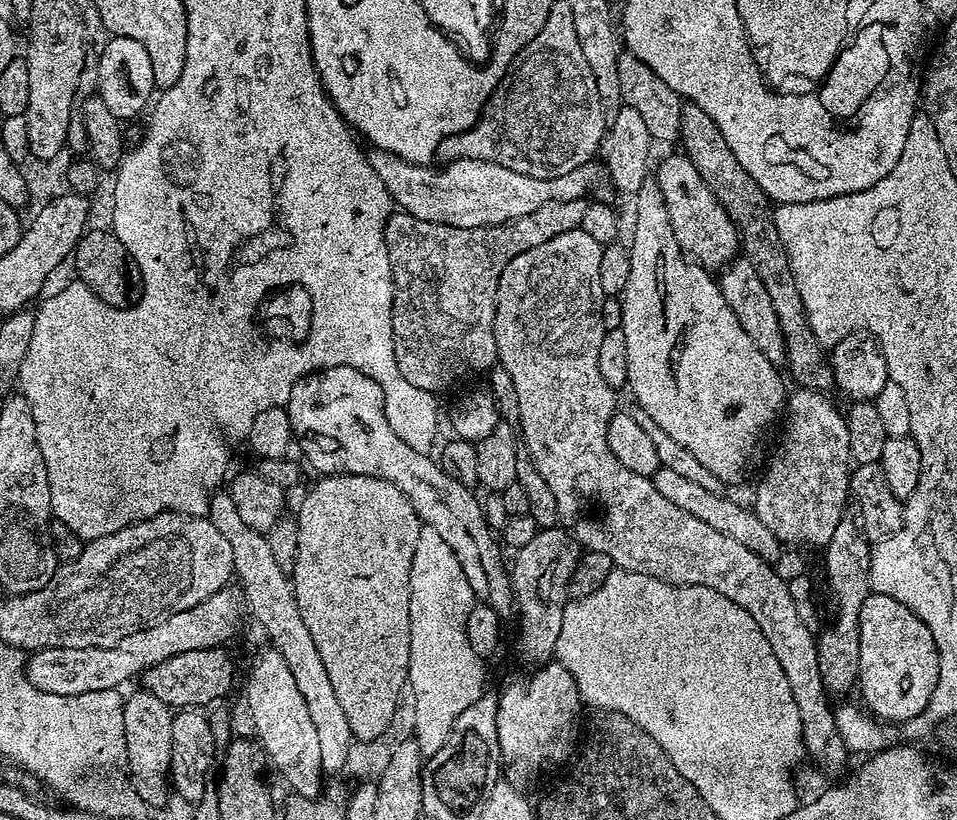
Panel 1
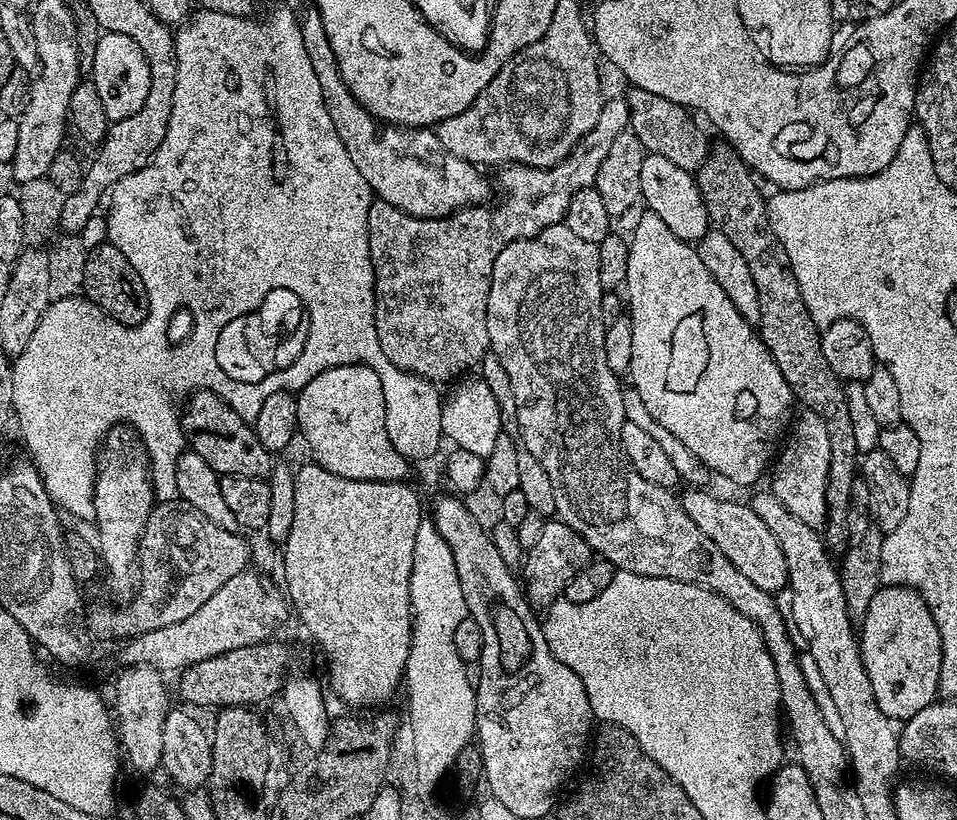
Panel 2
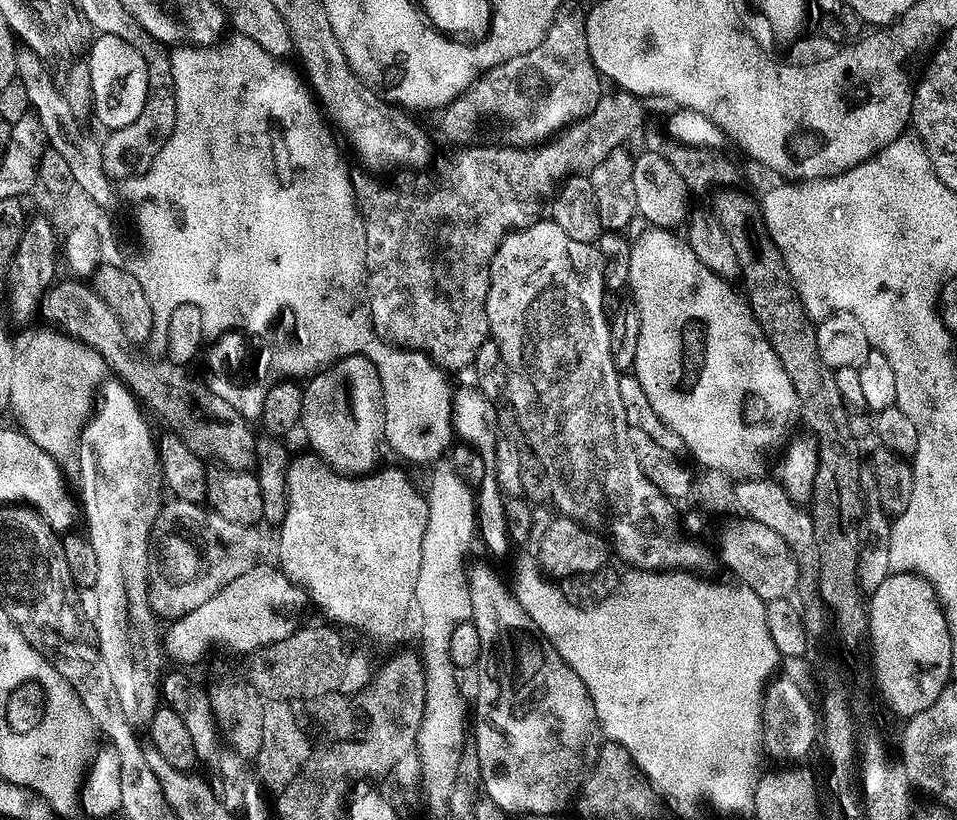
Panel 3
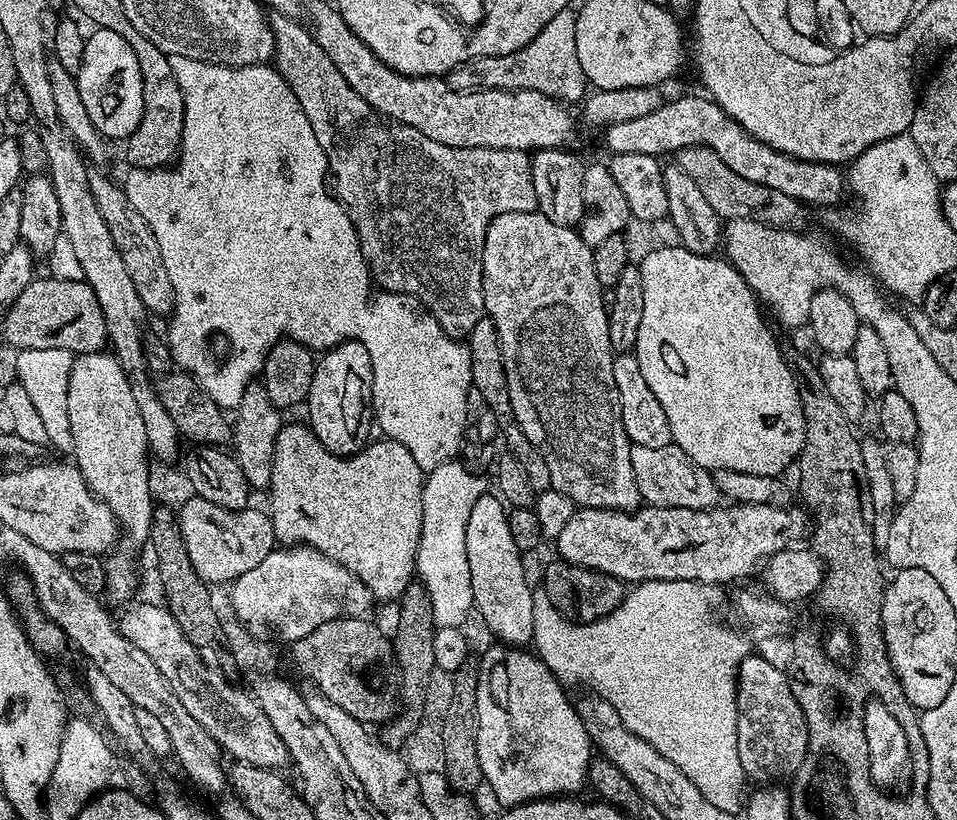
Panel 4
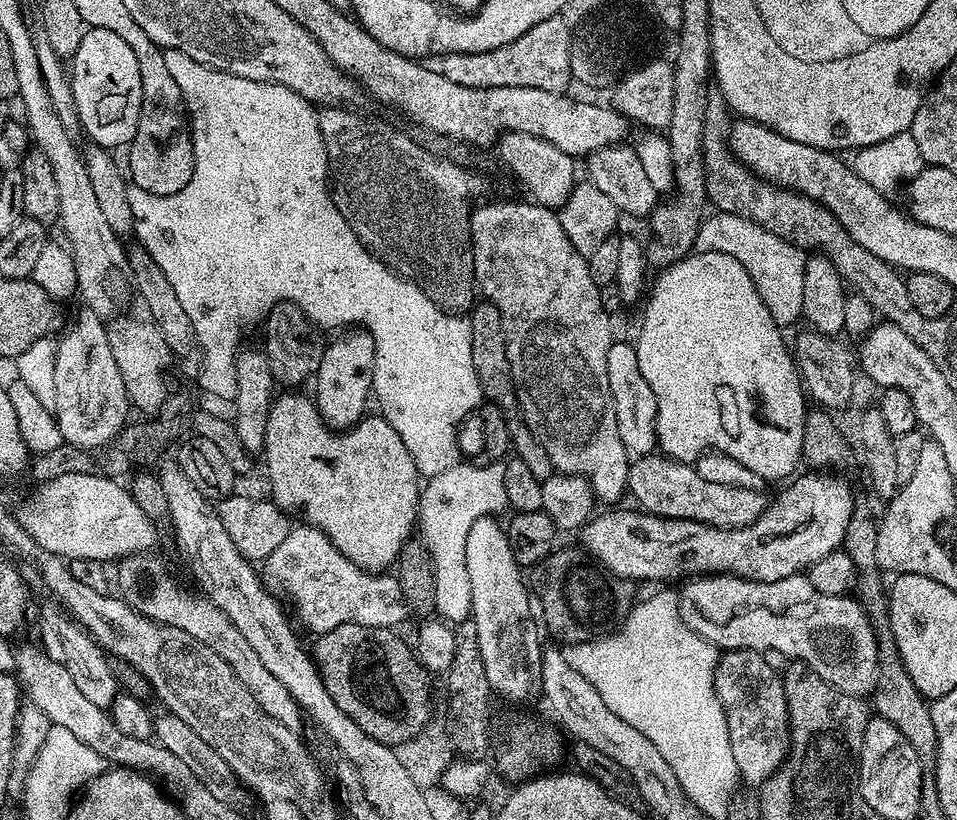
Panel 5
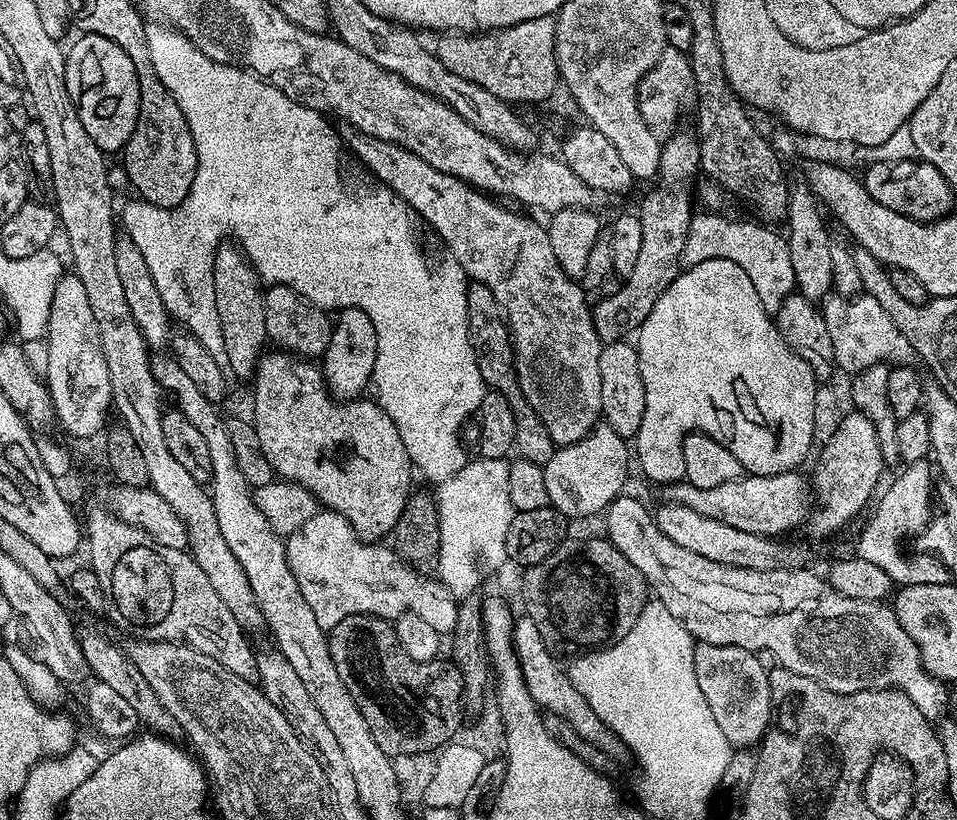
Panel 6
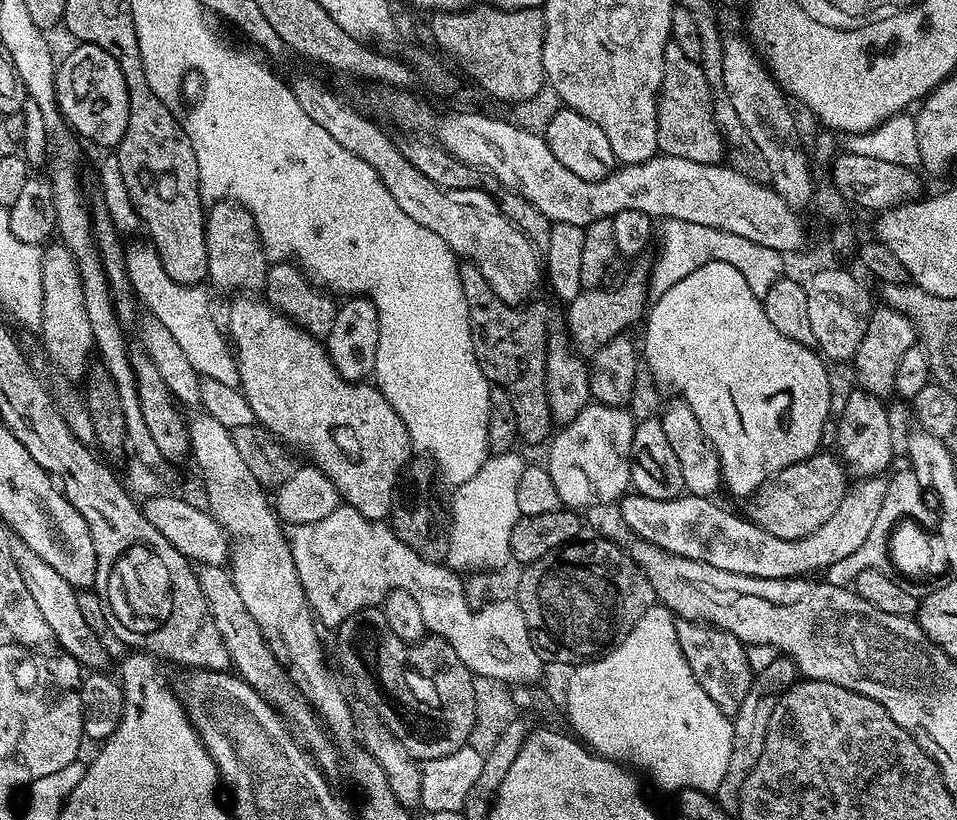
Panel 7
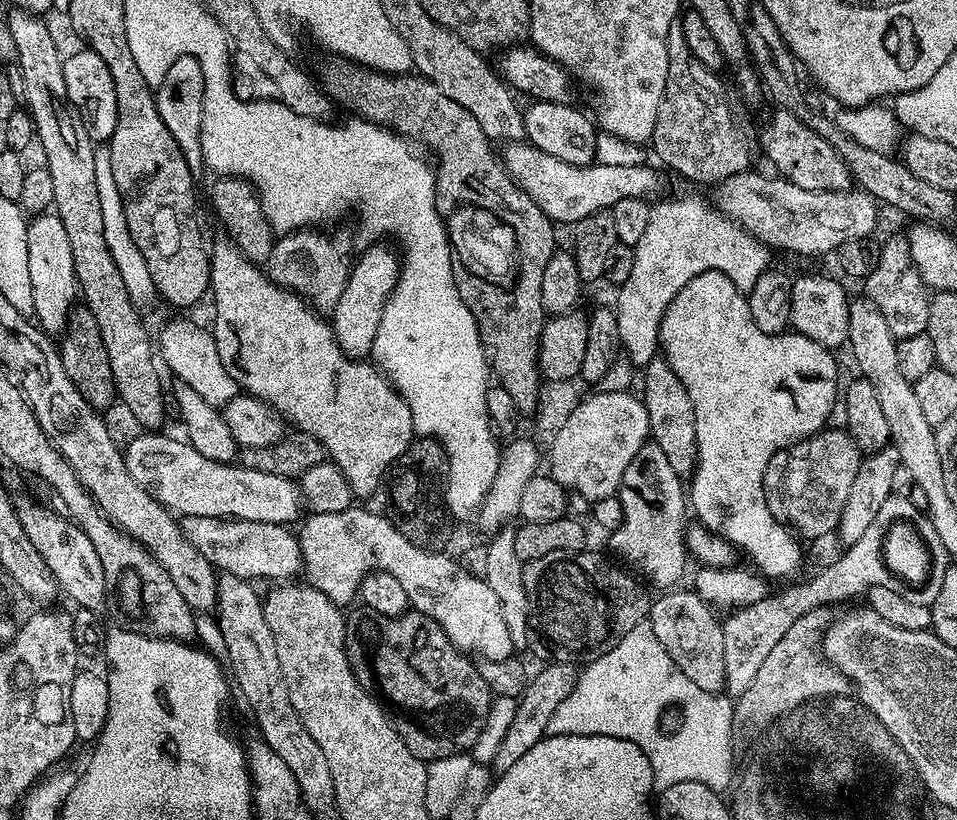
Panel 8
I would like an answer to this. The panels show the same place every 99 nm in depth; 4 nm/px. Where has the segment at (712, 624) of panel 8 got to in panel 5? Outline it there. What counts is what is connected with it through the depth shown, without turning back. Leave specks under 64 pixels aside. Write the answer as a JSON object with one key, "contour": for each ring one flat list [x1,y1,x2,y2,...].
{"contour":[[749,648,725,651,717,659,714,690,724,705,726,726,730,734,730,750,734,750,734,766,739,779,753,786,765,784,788,757,788,707,784,682,779,671,768,665,769,657]]}

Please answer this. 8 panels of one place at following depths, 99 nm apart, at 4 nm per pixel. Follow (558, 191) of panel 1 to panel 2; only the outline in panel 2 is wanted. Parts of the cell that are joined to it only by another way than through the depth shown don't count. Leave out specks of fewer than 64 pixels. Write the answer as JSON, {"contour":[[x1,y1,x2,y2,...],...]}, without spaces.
{"contour":[[309,7,309,12,299,17,299,22,302,38,306,42,306,54,310,54,310,66,314,66,318,86,322,86,322,102,326,106,326,114,330,114,330,122,334,122,334,131,338,138,342,138,346,154,350,154,354,166,358,166,358,174,362,174,362,178,366,178,366,182,372,187,375,199,390,202,390,206,416,216,419,220,448,218,469,206,480,206,487,201,484,199,488,196,488,180,479,172,481,169,473,161,464,160,445,150,442,142,438,142,435,131,428,128,401,128,395,124,383,123,357,102,340,76,334,50,330,50,330,38,326,38,326,26,322,26,320,11,316,7]]}

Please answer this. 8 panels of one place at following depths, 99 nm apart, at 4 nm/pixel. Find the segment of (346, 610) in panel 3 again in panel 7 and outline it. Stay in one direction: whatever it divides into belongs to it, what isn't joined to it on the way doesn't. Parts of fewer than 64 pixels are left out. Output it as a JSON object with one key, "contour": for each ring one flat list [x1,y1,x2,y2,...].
{"contour":[[248,294,241,295,239,298,233,300,236,301,228,308,228,328,226,324,226,332,230,337,230,344,234,349,236,358,238,387,240,391,244,393,244,397,250,406,255,423,263,427,269,435,275,437,280,444,295,450,297,453,305,452,305,454,312,459,309,460,311,467,322,470,322,474,326,474,326,478,330,478,330,482,334,482,334,486,338,490,341,501,343,501,347,507,358,510,358,514,362,514,368,520,383,521,385,517,391,513,396,485,404,467,404,452,408,452,408,434,406,432,406,426,402,422,402,418,398,418,398,414,392,416,392,408,388,408,388,404,384,404,384,400,380,400,380,396,376,396,376,393,380,390,379,388,368,382,357,382,355,380,342,378,342,374,338,374,338,370,334,370,334,362,330,362,327,347,325,347,317,337,308,333,305,328,299,328,294,321,287,320,286,317,284,317,281,312,276,311,271,304,267,302,255,304,255,302,252,301,255,299]]}

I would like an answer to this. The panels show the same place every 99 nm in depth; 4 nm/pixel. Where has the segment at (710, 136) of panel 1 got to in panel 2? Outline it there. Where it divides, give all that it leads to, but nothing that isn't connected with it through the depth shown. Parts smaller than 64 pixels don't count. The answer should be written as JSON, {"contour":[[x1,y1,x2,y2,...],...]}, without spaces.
{"contour":[[719,143,709,147,704,165,694,173,696,185,715,231,726,234,726,238,730,238,730,242,734,242,734,247,742,253,742,258,746,258,746,266,750,266,754,286,758,286,758,331,766,350,774,358,778,370,782,370,782,378,786,378,793,397,799,403,801,400,807,411,818,414,818,418,822,418,826,425,826,435,830,438,830,474,826,482,826,543,833,553,840,554,850,543,848,507,852,508,854,504,851,486,858,476,858,453,854,446,854,429,850,423,845,385,834,374,834,370,830,370,830,362,826,362,822,354,821,329,810,318,806,302,802,302,798,278,794,278,790,258,786,258,786,250,770,226,768,202,765,193,760,193,756,185,757,177,731,144]]}

